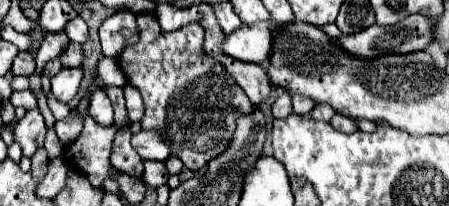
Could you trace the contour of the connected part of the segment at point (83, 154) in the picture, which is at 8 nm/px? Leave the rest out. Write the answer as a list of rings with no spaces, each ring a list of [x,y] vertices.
[[[84,118],[80,136],[66,150],[66,160],[74,164],[94,186],[102,186],[104,178],[110,176],[110,152],[116,128],[102,128],[92,118]]]

